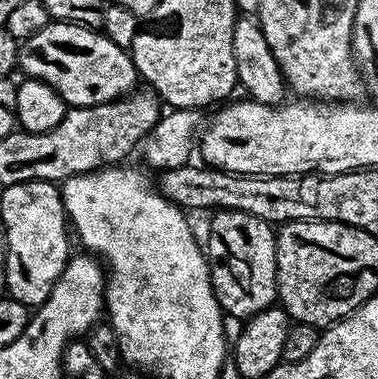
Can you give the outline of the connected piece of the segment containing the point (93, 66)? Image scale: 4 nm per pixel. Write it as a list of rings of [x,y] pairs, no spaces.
[[[49,21],[42,32],[34,32],[34,36],[23,39],[19,43],[18,66],[25,70],[23,73],[27,77],[50,84],[50,88],[54,88],[72,108],[113,102],[138,86],[136,66],[129,51],[118,48],[118,44],[101,31],[69,22]]]

